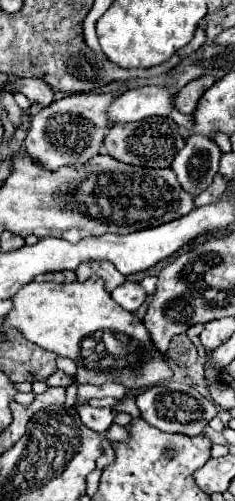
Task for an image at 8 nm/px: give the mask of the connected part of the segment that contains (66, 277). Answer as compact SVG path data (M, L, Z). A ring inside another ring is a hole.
M47 272L47 274L41 274L41 276L35 276L33 278L35 282L73 282L75 280L75 274L73 272Z

